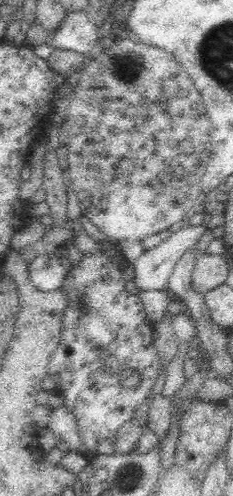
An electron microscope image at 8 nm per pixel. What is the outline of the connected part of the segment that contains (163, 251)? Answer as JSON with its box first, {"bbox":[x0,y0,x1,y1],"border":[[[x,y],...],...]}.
{"bbox":[134,221,207,289],"border":[[[207,221],[200,225],[184,225],[179,231],[173,232],[159,245],[145,250],[134,262],[137,289],[167,289],[168,279],[175,264],[183,257],[187,249],[191,249],[199,241],[199,237],[207,230]]]}

